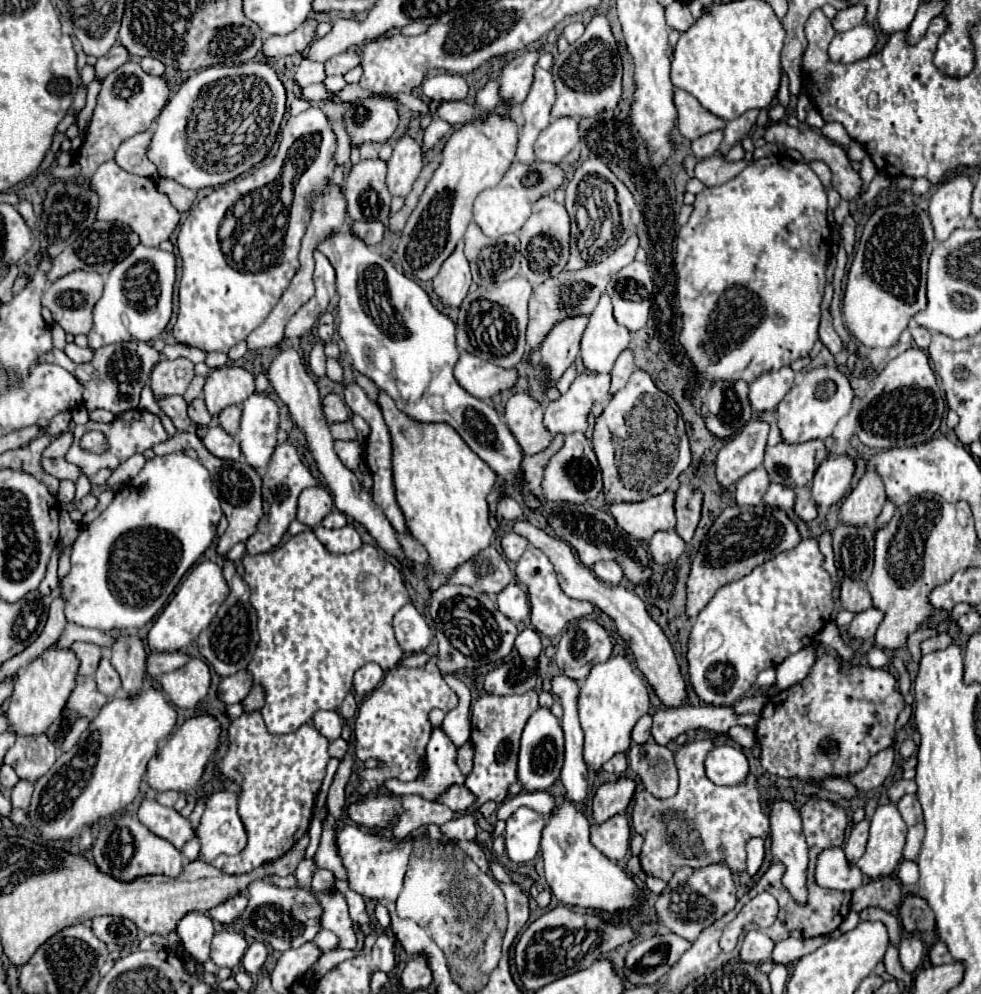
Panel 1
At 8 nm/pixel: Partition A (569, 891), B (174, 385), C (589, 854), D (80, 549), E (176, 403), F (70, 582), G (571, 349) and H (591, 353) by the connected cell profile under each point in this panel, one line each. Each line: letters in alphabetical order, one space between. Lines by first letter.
A C
B
D F
E
G
H

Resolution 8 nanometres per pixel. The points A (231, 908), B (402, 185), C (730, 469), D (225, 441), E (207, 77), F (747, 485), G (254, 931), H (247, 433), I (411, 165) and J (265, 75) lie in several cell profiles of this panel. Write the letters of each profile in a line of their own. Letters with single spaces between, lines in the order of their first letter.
A
B I
C
D
E J
F
G
H

